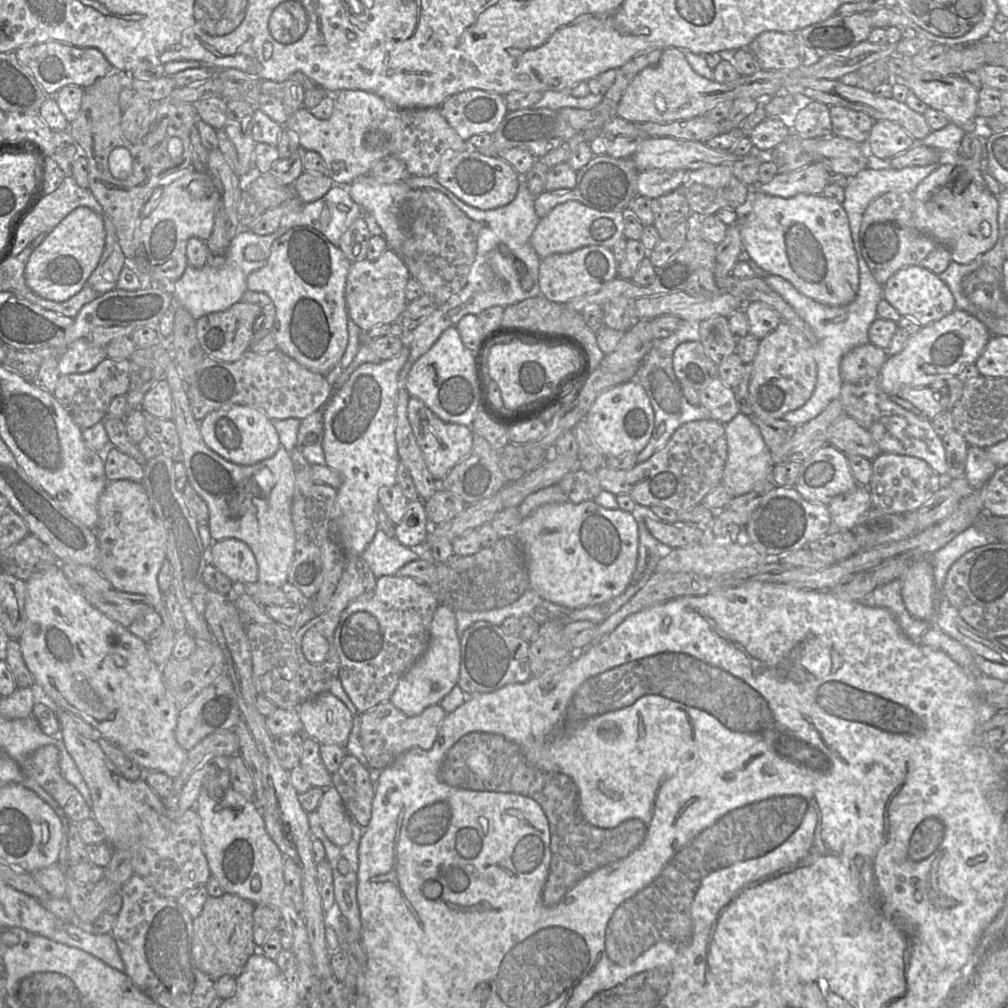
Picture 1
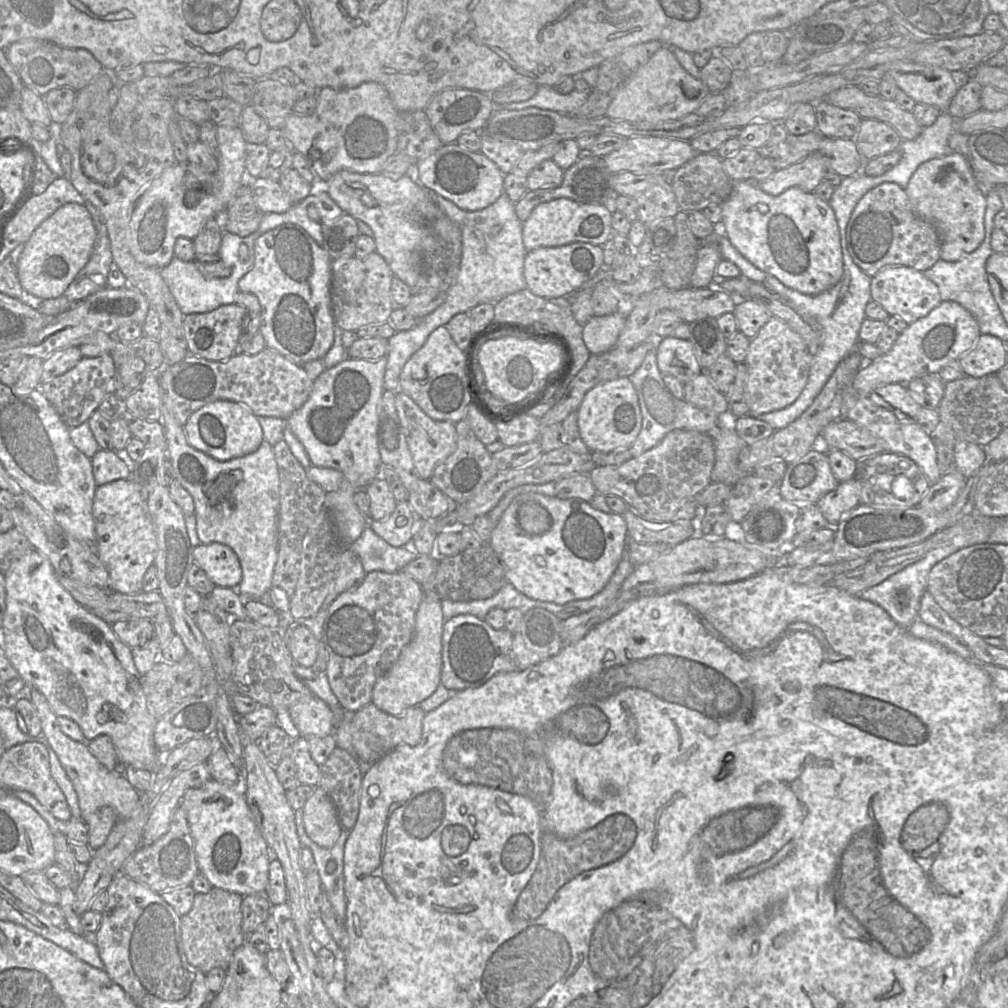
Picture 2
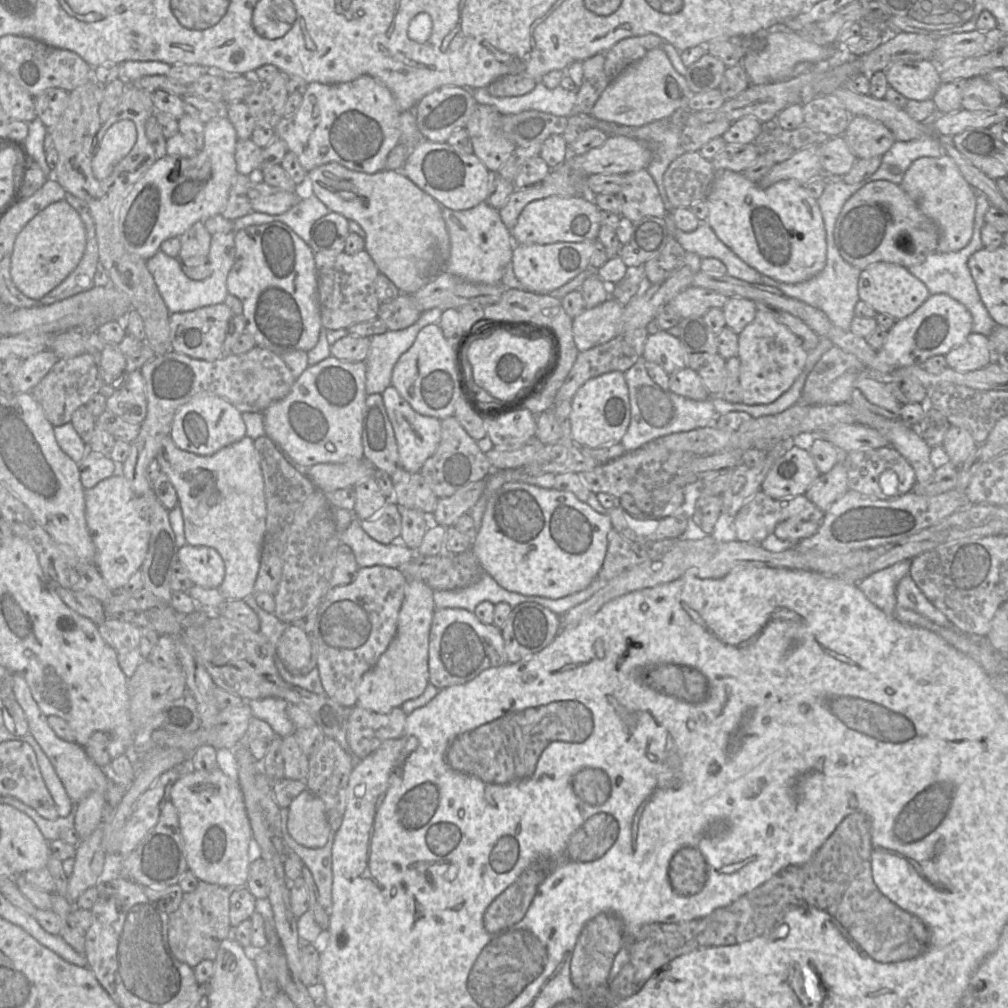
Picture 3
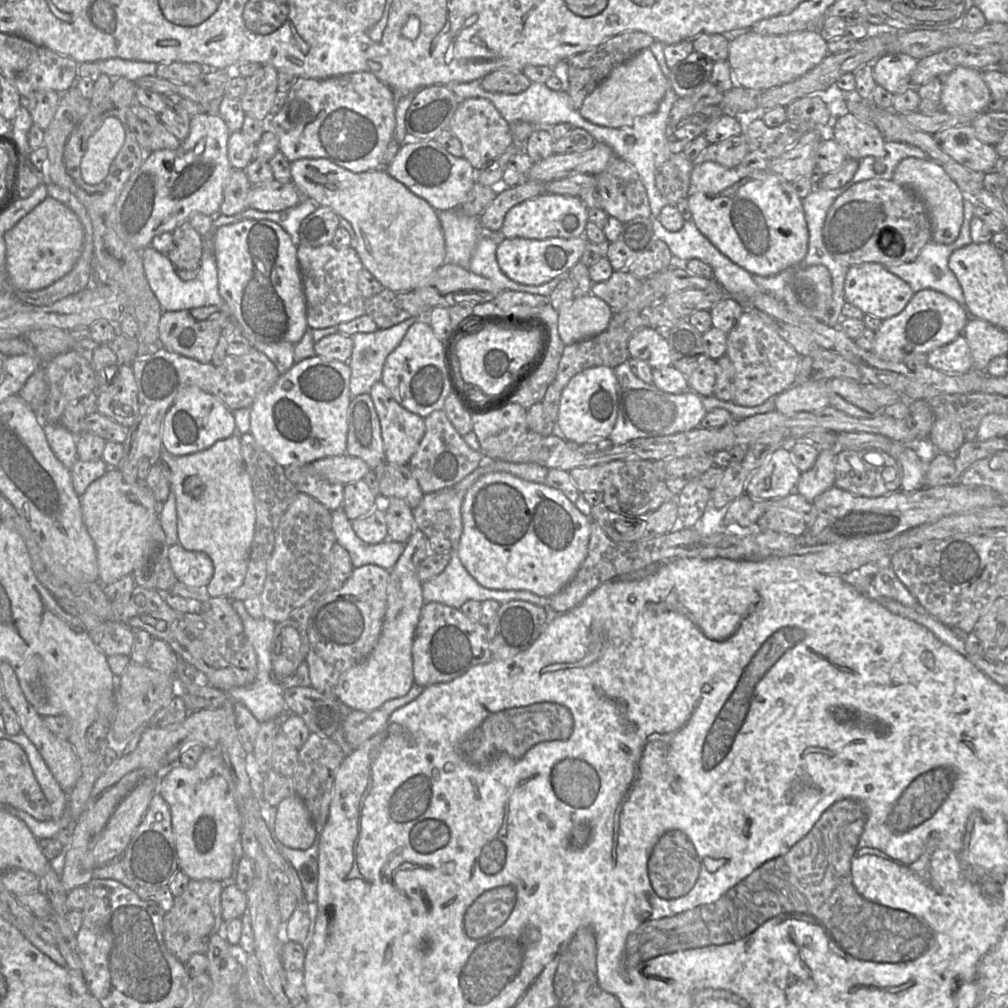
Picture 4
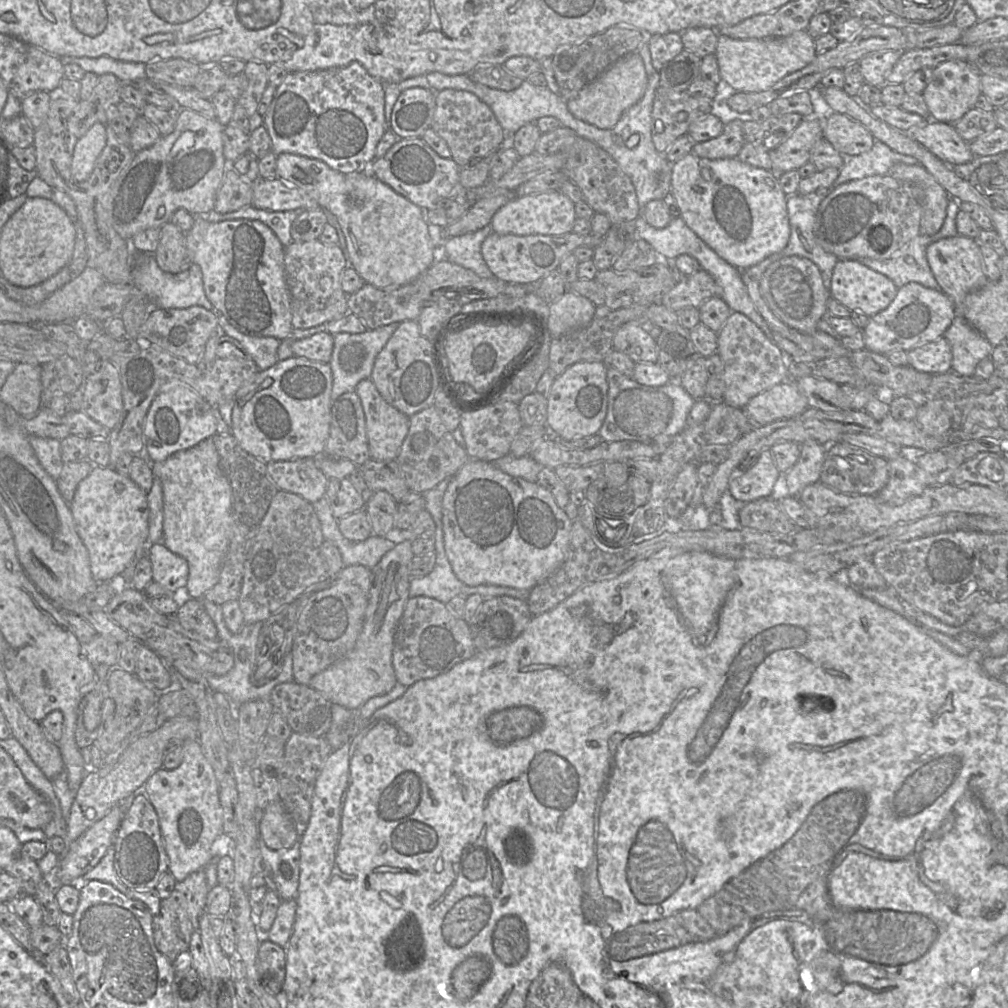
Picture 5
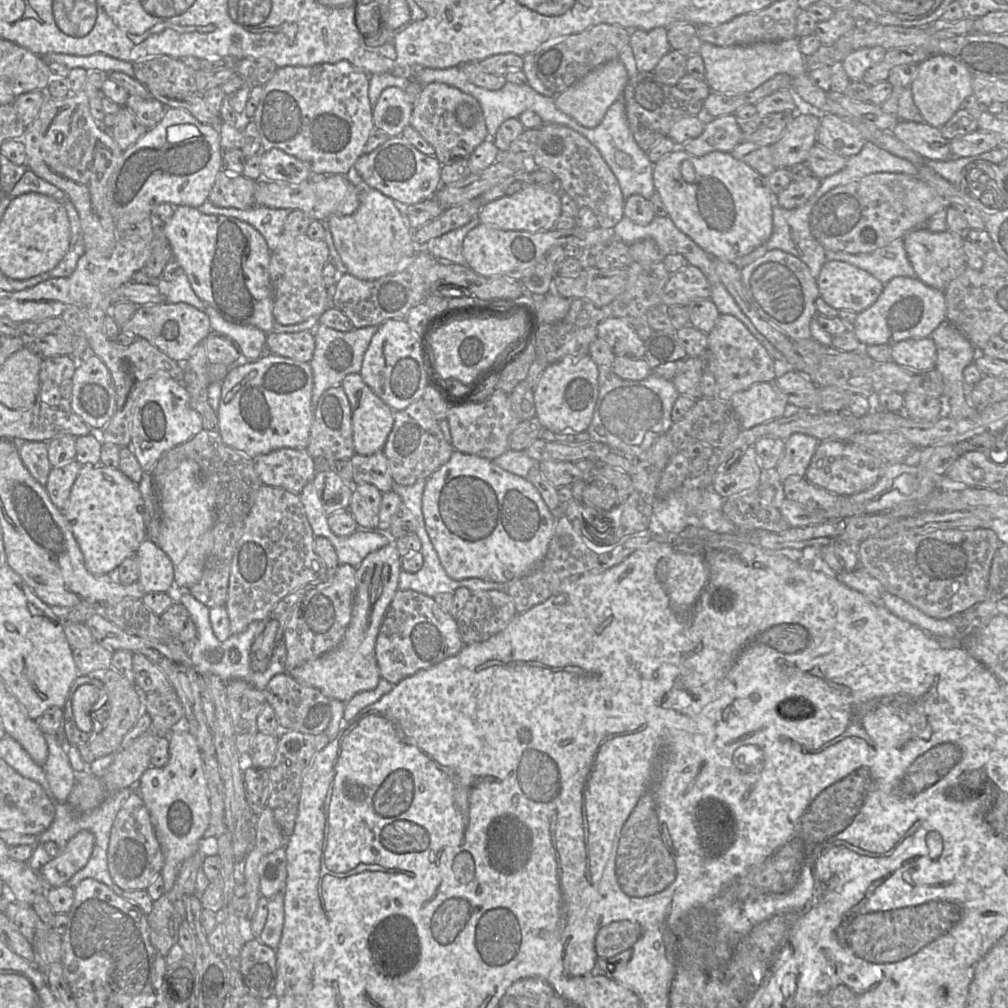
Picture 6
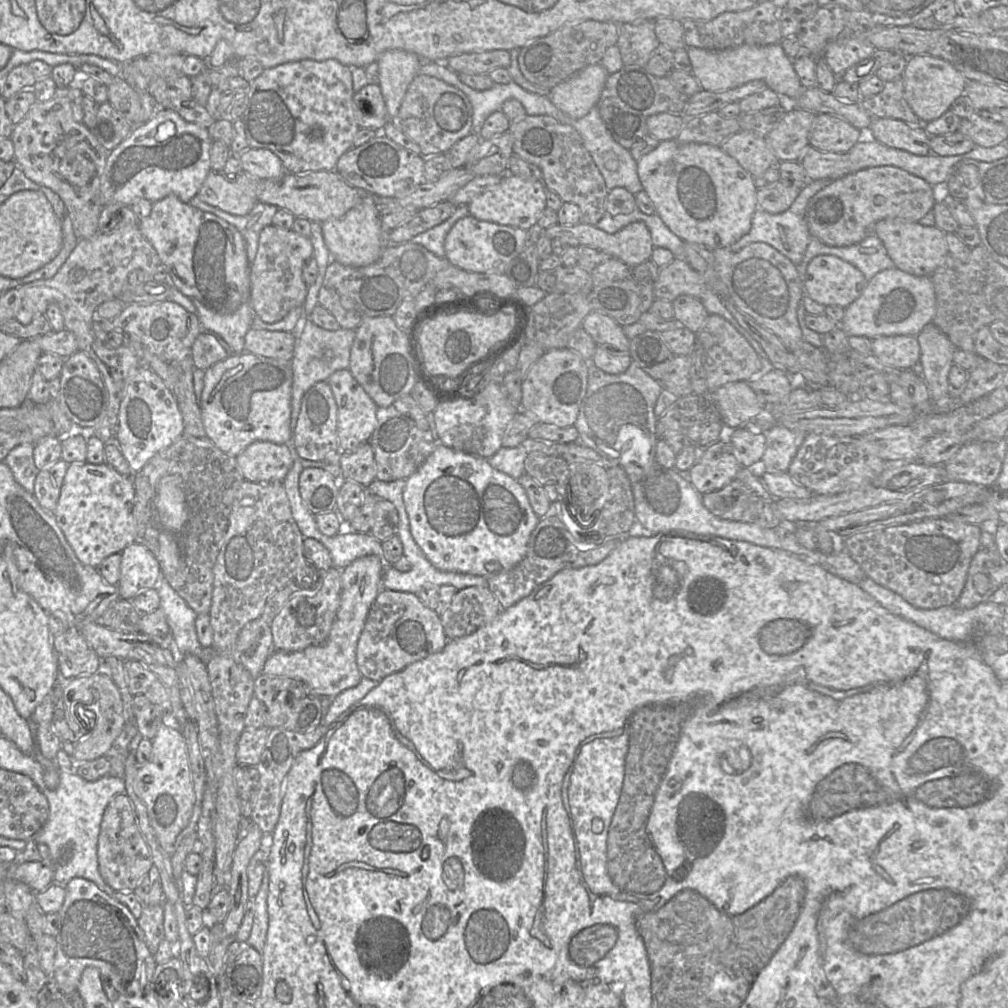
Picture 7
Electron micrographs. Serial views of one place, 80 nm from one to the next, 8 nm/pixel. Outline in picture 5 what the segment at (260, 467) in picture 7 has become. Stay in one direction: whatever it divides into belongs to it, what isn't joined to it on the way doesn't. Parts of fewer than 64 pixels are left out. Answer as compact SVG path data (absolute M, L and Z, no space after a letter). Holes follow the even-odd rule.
M316 458L268 462L267 471L280 490L295 493L314 503L324 497L328 478L315 464Z

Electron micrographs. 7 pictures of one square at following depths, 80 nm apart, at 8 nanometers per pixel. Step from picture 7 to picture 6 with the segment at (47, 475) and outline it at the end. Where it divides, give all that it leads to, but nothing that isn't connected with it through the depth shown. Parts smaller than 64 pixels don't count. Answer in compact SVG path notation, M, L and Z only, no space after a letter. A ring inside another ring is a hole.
M75 460L52 467L44 487L58 509L64 508L81 467Z

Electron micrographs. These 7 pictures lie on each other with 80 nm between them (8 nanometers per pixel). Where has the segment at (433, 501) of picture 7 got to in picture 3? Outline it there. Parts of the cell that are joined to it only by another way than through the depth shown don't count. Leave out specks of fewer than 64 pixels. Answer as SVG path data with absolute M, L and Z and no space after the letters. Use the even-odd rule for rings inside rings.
M513 481L503 484L487 500L470 550L502 588L559 599L584 590L597 576L611 530L608 514L596 512L573 493Z

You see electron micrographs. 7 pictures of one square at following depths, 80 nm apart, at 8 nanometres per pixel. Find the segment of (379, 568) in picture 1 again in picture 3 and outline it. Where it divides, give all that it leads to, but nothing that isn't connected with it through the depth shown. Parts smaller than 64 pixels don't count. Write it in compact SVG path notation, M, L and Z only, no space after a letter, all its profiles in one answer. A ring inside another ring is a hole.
M353 519L350 525L339 533L342 544L349 546L360 568L386 566L397 569L406 567L415 557L408 546L382 544L372 539L360 526L359 519Z

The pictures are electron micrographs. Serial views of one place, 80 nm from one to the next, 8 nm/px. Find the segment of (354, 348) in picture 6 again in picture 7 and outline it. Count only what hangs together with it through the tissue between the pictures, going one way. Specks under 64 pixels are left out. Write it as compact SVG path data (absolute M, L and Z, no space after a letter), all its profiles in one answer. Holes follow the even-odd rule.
M307 320L297 333L291 362L293 371L292 416L293 427L300 412L303 395L316 383L326 381L330 375L341 369L348 369L350 351L355 338L355 330L338 329L328 331Z

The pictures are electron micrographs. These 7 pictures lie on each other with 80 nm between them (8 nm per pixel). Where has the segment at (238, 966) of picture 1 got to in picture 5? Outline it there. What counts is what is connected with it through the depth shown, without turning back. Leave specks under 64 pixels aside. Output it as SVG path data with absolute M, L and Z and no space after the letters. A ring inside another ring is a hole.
M203 869L189 874L177 882L170 896L162 899L160 911L153 918L155 946L165 957L173 961L180 953L188 951L191 937L199 927L199 918L206 912L206 900L210 890Z

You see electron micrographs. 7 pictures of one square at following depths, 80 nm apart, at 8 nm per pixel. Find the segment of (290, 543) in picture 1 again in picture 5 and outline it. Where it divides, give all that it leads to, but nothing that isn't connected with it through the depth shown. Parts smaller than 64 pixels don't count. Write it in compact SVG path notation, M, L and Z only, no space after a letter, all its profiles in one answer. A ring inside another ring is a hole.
M211 440L179 451L162 462L153 464L160 480L163 496L163 536L161 543L188 562L189 574L185 589L192 598L203 598L206 591L219 581L223 560L234 533L231 485L219 466L219 455Z

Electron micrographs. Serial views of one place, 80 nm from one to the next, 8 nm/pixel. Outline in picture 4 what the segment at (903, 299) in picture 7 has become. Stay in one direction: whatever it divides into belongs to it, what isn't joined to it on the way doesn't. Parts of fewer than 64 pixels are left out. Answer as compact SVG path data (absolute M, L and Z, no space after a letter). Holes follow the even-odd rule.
M932 289L915 292L905 308L896 316L884 319L875 331L873 351L885 361L901 363L909 354L928 354L956 340L968 318L965 307L954 299Z

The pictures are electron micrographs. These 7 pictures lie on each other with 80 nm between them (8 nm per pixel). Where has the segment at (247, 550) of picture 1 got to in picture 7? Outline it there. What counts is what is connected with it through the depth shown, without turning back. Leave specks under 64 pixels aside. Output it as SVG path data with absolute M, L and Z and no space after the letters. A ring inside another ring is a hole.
M133 543L120 556L120 578L116 584L119 599L130 600L143 591L154 590L163 579L158 560L145 546Z

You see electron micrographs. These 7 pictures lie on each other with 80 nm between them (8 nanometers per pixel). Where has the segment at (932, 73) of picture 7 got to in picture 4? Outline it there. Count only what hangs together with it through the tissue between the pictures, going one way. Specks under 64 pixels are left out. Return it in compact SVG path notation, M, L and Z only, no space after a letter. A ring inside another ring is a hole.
M957 67L944 77L940 109L951 114L978 114L987 110L992 99L981 70Z

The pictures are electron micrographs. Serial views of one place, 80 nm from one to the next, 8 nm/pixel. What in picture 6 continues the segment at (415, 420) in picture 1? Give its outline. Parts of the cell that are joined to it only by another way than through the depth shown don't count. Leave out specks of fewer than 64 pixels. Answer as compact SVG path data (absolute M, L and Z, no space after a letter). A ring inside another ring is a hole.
M359 373L347 375L340 387L344 390L351 407L354 450L357 455L382 451L392 429L394 410L385 404L363 381Z

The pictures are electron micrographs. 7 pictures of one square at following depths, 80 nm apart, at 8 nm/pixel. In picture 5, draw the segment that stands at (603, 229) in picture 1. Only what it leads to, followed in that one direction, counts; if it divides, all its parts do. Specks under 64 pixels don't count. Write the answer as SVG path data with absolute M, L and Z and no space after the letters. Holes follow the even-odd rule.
M557 191L519 196L511 199L493 216L489 227L501 235L562 235L573 231L576 221L575 205Z

